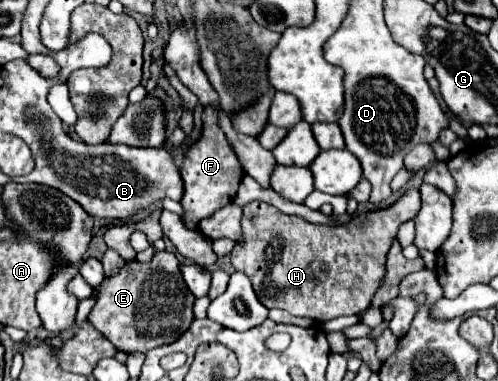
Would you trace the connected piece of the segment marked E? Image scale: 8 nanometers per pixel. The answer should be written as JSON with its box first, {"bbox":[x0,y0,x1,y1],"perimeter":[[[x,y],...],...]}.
{"bbox":[88,252,194,352],"perimeter":[[[158,252],[152,262],[128,262],[116,276],[96,288],[96,304],[88,322],[108,338],[120,352],[148,352],[156,346],[176,342],[194,320],[194,294],[190,294],[178,260],[170,252]]]}

